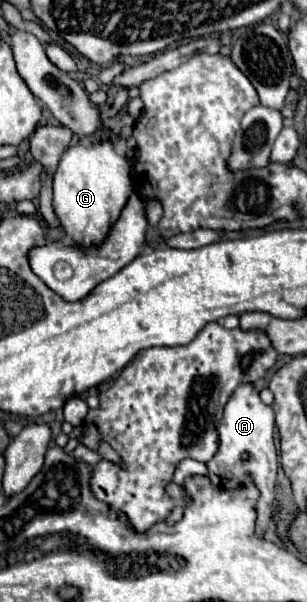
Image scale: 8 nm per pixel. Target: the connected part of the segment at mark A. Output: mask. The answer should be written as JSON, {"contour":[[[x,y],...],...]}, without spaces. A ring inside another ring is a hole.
{"contour":[[[241,383],[231,399],[227,401],[223,409],[223,419],[219,421],[219,453],[207,463],[209,477],[213,485],[235,489],[237,485],[243,485],[245,481],[253,481],[259,491],[261,499],[257,503],[257,533],[263,535],[267,531],[267,525],[271,521],[271,507],[275,501],[275,481],[277,481],[277,451],[275,451],[275,411],[271,405],[265,405],[259,399],[259,393],[255,391],[253,383]],[[241,453],[249,453],[247,461],[241,461]]]}

